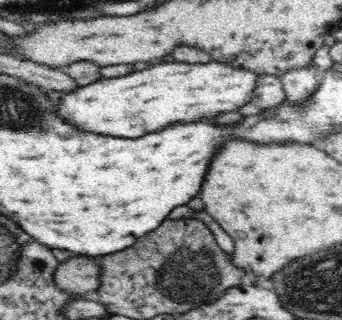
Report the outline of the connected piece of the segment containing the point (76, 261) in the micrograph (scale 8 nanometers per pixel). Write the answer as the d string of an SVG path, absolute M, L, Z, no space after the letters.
M75 254L58 265L53 279L58 288L80 298L87 298L93 296L101 285L101 272L102 268L96 258Z

